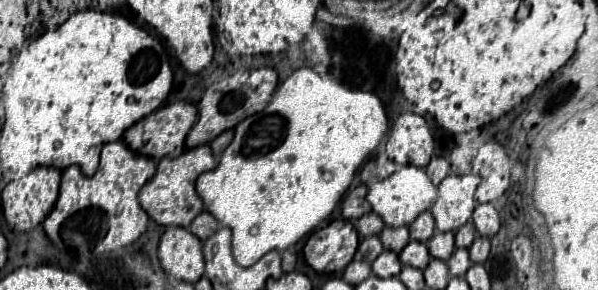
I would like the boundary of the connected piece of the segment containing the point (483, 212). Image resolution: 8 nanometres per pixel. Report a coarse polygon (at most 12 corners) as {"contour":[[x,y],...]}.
{"contour":[[477,204],[471,220],[477,232],[495,236],[501,226],[493,204]]}

